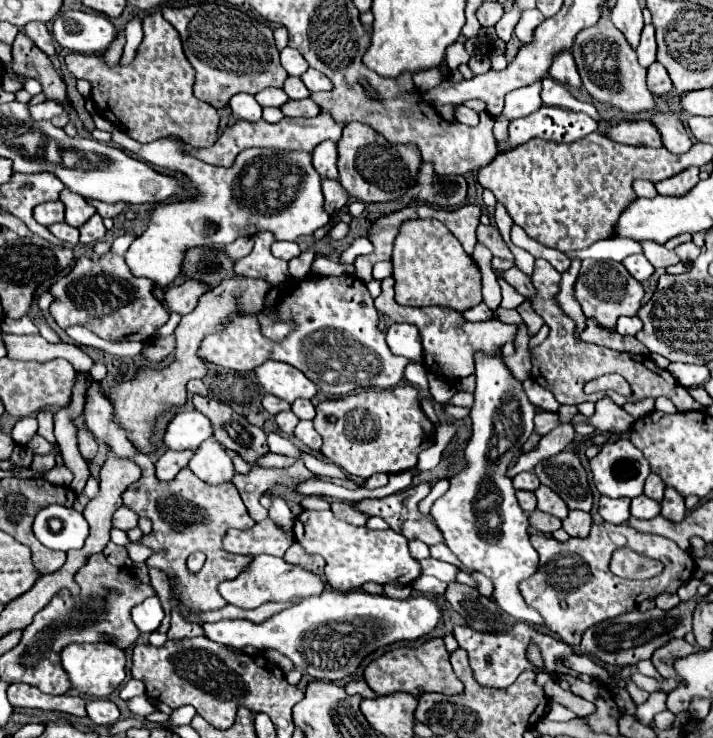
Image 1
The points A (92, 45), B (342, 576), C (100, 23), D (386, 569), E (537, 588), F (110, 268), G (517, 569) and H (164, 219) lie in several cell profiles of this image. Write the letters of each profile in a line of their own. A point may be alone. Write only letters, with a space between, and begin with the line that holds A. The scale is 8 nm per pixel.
A C
B D
E
F
G
H

